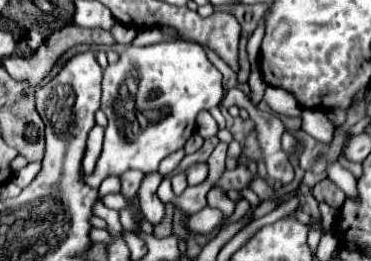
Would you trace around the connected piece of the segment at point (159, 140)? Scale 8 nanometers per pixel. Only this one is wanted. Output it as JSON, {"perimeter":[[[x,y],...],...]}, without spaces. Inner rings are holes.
{"perimeter":[[[170,40],[150,46],[126,46],[126,50],[120,54],[120,60],[104,70],[100,104],[100,110],[108,118],[104,150],[96,170],[92,174],[84,174],[84,182],[92,188],[98,188],[106,176],[120,176],[130,168],[144,174],[158,172],[162,158],[184,148],[186,140],[194,134],[198,112],[218,106],[222,96],[222,74],[206,58],[206,52],[200,44]],[[128,76],[138,78],[136,92],[132,96],[134,108],[118,110],[120,92],[126,86]]]}

